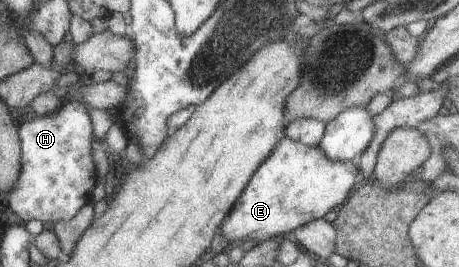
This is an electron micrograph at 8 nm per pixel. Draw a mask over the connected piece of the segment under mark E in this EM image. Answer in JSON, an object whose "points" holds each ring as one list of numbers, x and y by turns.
{"points":[[284,137,254,172,222,223,221,233,229,240,230,247,241,246,247,240,262,243,274,237,284,238,303,224,322,219,332,208,340,207,356,184,358,174,356,162,330,160,322,149]]}

